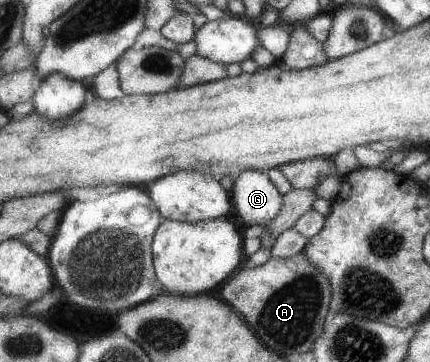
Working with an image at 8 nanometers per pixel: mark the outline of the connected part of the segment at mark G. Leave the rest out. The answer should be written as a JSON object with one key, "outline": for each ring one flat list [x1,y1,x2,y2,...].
{"outline":[[247,170,239,174,231,189,237,214,247,229,271,223,283,209,284,195,273,185,273,179,261,170]]}

